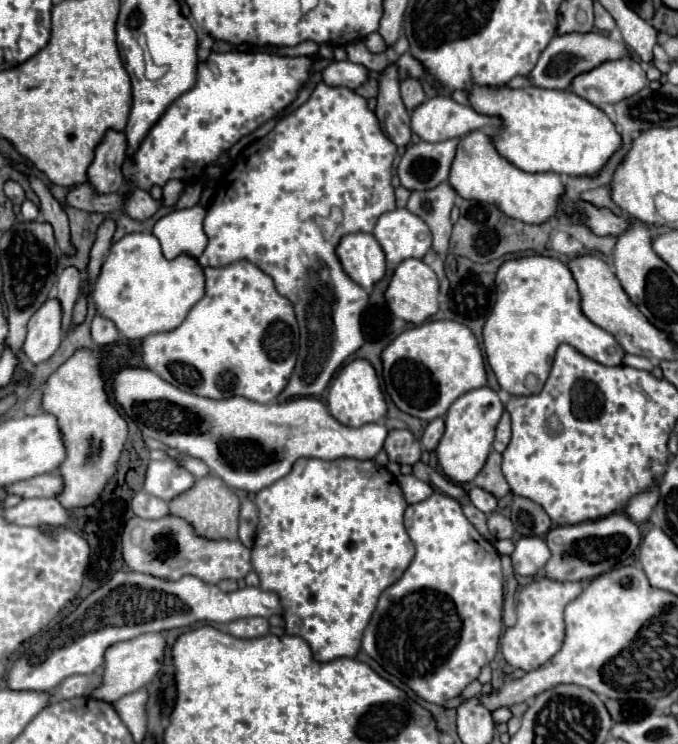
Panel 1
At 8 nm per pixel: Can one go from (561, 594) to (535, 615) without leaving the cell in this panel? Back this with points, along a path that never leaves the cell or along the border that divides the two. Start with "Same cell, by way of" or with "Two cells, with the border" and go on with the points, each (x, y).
Same cell, by way of (544, 598)

